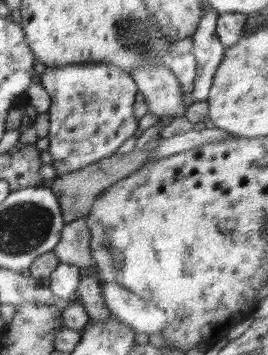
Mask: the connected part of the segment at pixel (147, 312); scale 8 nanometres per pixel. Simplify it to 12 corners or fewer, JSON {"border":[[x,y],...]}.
{"border":[[118,283],[102,285],[111,316],[136,333],[160,333],[166,317]]}

